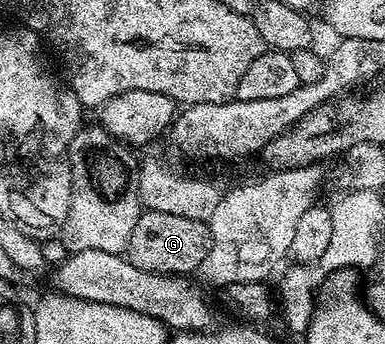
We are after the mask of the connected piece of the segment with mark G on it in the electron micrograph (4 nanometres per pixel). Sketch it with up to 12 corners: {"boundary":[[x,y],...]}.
{"boundary":[[145,211],[124,256],[139,271],[193,275],[204,221]]}

